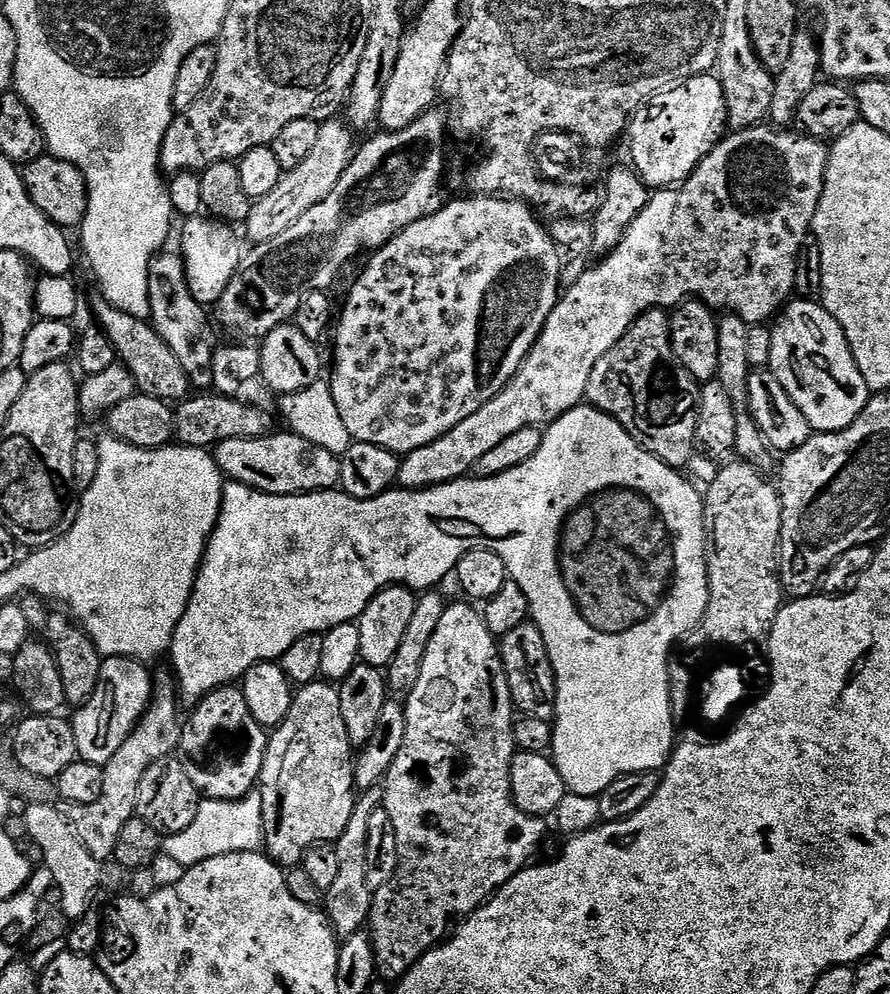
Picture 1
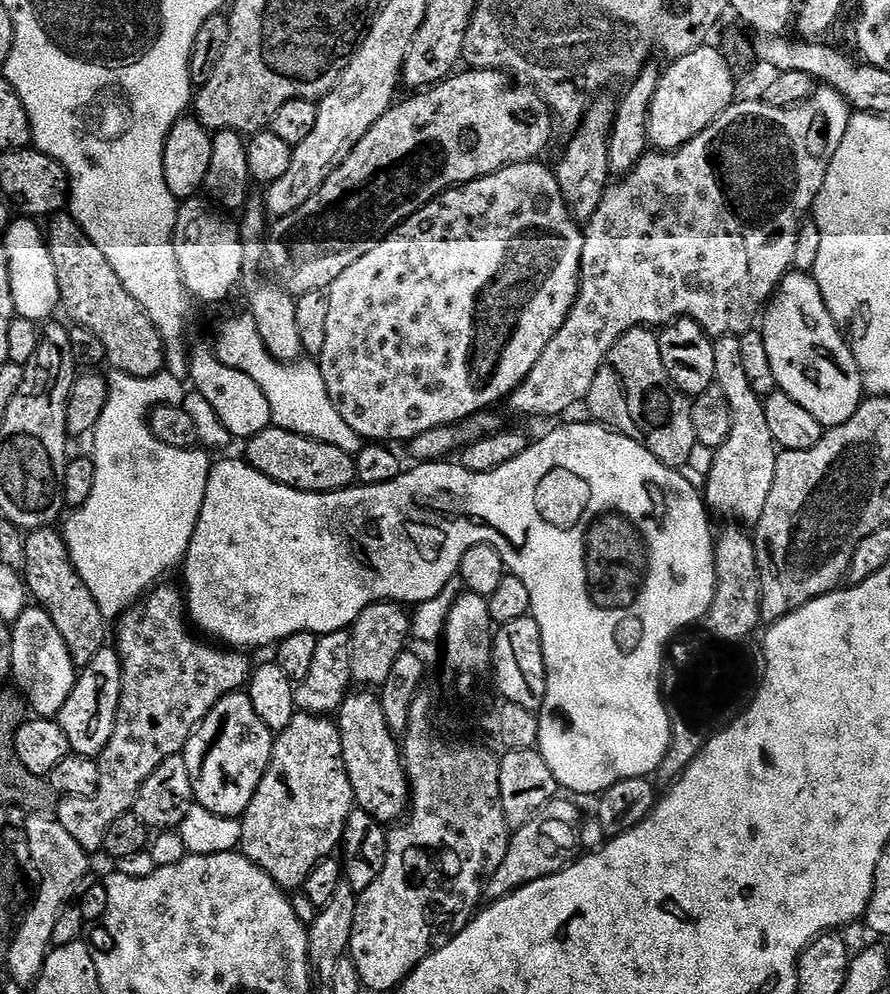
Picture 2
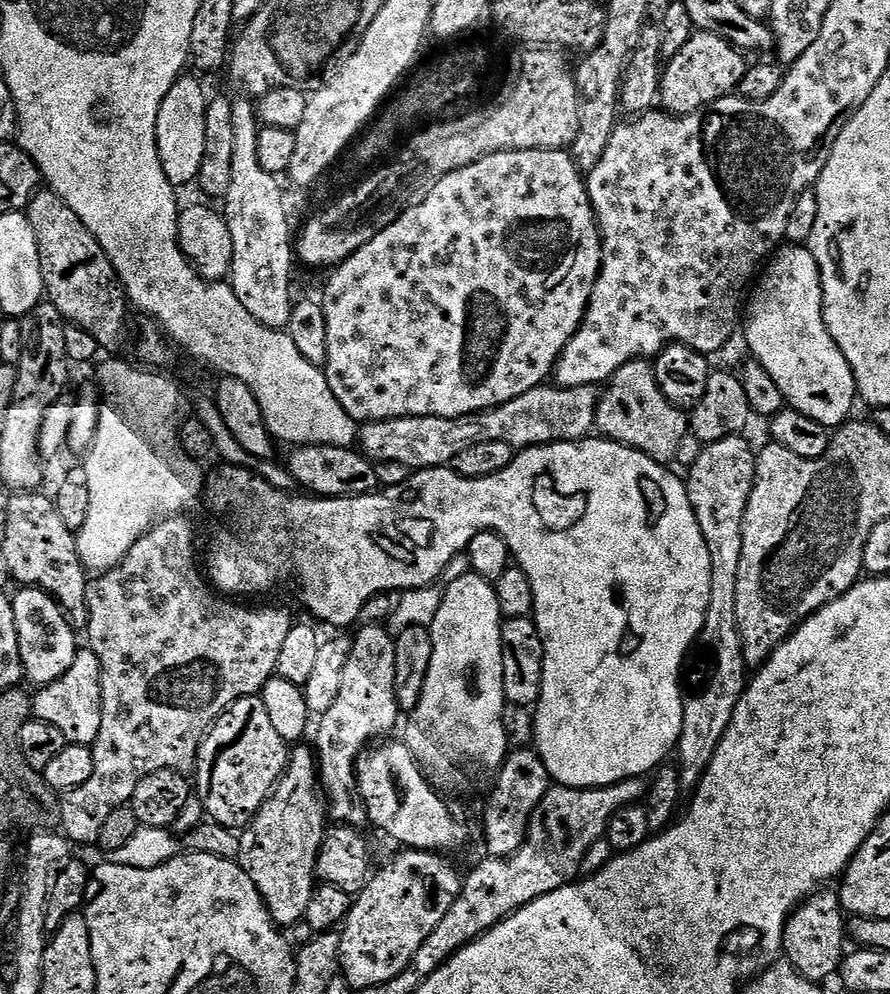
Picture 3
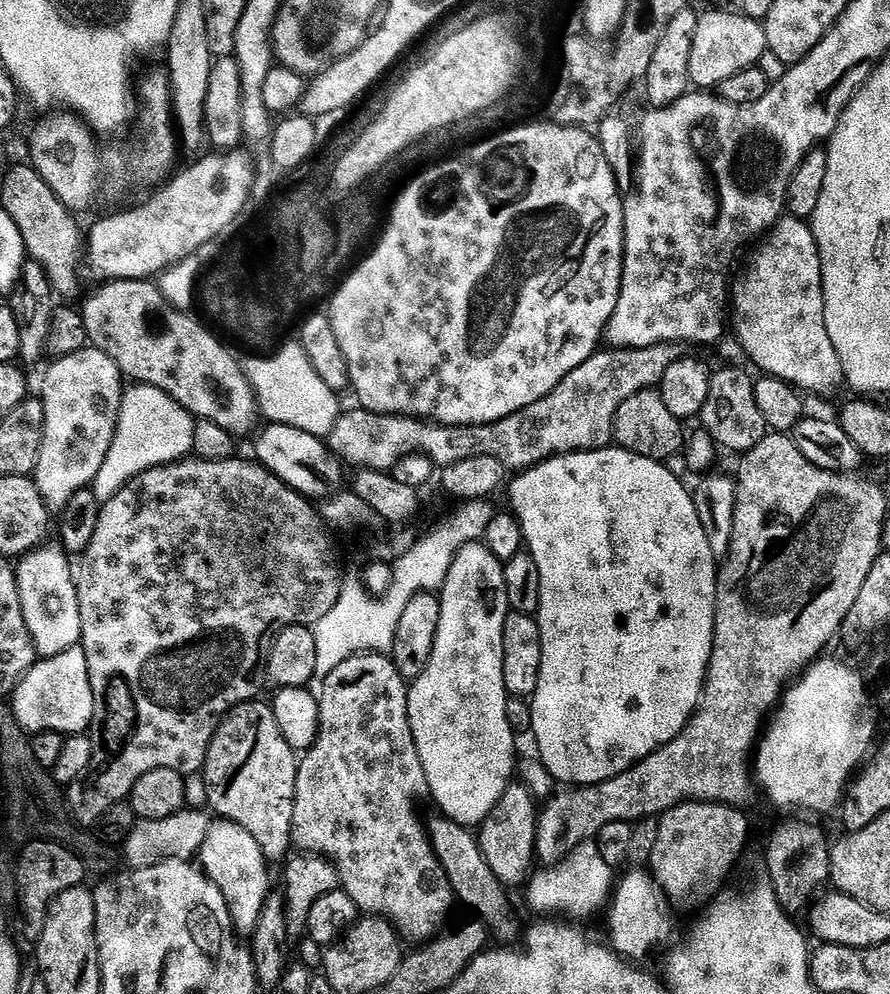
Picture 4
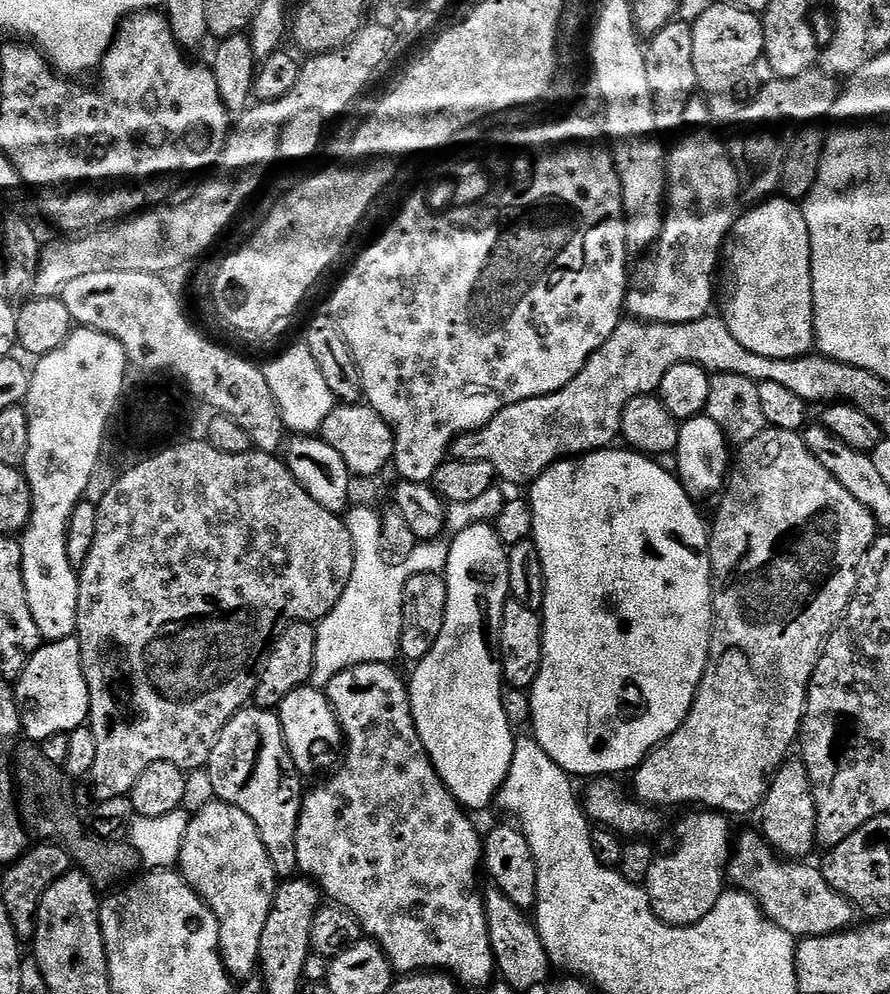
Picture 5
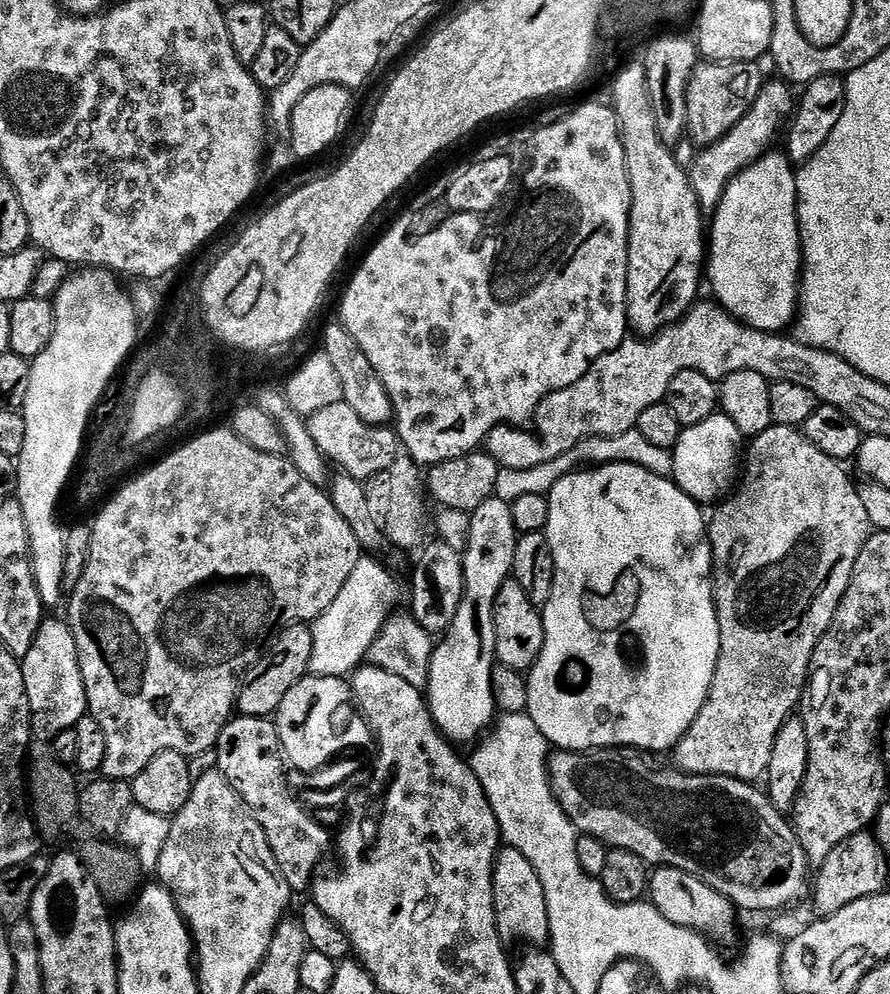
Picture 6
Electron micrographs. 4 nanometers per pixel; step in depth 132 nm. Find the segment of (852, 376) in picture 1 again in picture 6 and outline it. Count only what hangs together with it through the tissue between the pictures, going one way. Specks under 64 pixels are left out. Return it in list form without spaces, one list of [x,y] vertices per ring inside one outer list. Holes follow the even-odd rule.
[[[769,150],[741,170],[726,186],[710,220],[712,226],[710,222],[706,236],[706,284],[716,295],[713,296],[715,303],[747,328],[783,333],[784,327],[793,323],[798,311],[802,271],[800,219],[796,217],[796,172],[787,155],[780,150]]]

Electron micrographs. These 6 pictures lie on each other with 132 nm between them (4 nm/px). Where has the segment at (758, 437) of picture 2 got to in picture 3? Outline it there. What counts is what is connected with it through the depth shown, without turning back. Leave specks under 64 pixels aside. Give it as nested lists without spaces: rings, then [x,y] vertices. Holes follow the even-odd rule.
[[[743,435],[731,436],[703,445],[699,449],[700,457],[693,462],[692,469],[686,475],[690,506],[710,550],[710,606],[706,610],[702,640],[703,643],[712,644],[716,669],[712,672],[708,689],[697,696],[689,695],[684,701],[682,734],[678,745],[678,756],[680,752],[684,759],[684,766],[679,769],[684,790],[695,789],[708,769],[708,763],[714,758],[734,718],[734,710],[742,698],[750,672],[742,650],[742,634],[738,630],[738,566],[742,566],[742,528],[756,482],[757,453],[748,449],[744,439]]]

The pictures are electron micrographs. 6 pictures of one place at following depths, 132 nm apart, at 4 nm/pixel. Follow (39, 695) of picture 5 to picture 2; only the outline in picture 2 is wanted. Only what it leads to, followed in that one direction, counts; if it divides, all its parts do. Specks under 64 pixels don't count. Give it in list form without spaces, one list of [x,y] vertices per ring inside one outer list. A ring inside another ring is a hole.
[[[106,646],[94,654],[94,659],[86,667],[79,669],[74,690],[70,690],[70,698],[66,698],[66,706],[62,706],[59,714],[62,730],[66,730],[66,738],[70,742],[72,752],[77,756],[99,757],[100,751],[110,742],[110,734],[114,734],[114,722],[118,718],[118,706],[122,698],[122,666],[120,656],[115,647]]]

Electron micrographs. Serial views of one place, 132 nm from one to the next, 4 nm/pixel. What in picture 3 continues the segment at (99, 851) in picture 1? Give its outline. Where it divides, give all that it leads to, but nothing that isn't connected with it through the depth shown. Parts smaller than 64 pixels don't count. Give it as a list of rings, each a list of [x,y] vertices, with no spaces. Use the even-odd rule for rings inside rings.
[[[187,515],[169,516],[155,524],[141,540],[136,542],[126,558],[116,568],[97,575],[88,585],[88,631],[87,647],[98,654],[100,663],[100,681],[102,682],[102,730],[98,730],[98,738],[92,743],[94,754],[94,775],[86,786],[78,786],[74,790],[63,793],[60,801],[60,828],[63,835],[76,846],[99,845],[102,834],[102,822],[114,814],[114,810],[125,807],[131,801],[138,782],[146,778],[146,774],[154,774],[154,770],[172,768],[176,772],[185,774],[195,773],[196,761],[200,755],[200,748],[204,744],[204,737],[211,732],[216,719],[236,700],[244,696],[255,696],[263,693],[266,682],[276,675],[278,654],[290,634],[294,617],[284,608],[243,608],[240,602],[221,594],[202,575],[202,568],[196,565],[196,532],[188,521]]]

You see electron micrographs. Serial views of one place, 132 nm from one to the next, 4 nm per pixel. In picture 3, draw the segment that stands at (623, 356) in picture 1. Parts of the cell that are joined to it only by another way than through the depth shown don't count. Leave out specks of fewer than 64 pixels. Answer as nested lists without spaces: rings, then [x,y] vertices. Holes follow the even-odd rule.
[[[644,358],[631,360],[607,381],[600,395],[600,404],[596,408],[595,431],[601,437],[614,440],[617,444],[625,444],[628,448],[668,466],[679,454],[684,439],[689,439],[690,436],[689,417],[680,412],[683,411],[671,404],[666,394],[662,394],[655,367]]]

